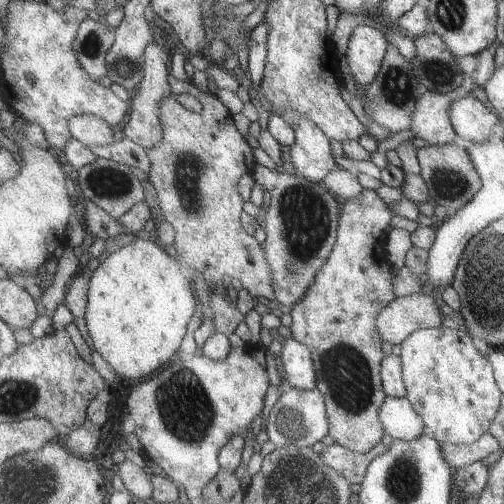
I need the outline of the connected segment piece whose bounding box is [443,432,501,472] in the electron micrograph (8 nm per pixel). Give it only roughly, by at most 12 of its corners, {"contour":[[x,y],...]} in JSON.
{"contour":[[487,432],[479,442],[443,444],[447,464],[457,472],[501,448]]}

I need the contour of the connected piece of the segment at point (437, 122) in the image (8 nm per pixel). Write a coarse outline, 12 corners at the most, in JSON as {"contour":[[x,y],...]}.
{"contour":[[427,90],[411,120],[427,146],[461,142],[449,114],[451,96]]}

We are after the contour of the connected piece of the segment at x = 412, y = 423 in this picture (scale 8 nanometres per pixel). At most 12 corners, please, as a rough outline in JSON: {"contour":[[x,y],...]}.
{"contour":[[391,398],[379,420],[387,436],[413,442],[425,422],[409,398]]}

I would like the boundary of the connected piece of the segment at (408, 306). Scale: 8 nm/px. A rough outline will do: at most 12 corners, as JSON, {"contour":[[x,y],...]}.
{"contour":[[435,296],[393,300],[375,322],[379,336],[401,346],[425,328],[439,328]]}

